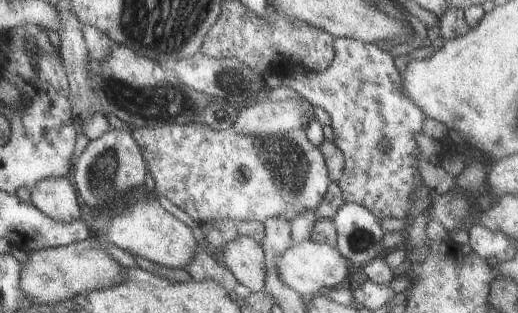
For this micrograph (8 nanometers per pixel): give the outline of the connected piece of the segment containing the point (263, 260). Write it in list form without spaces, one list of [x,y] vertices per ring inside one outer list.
[[[239,237],[223,249],[223,255],[227,269],[231,269],[239,283],[245,285],[253,295],[267,289],[267,253],[257,239]]]

